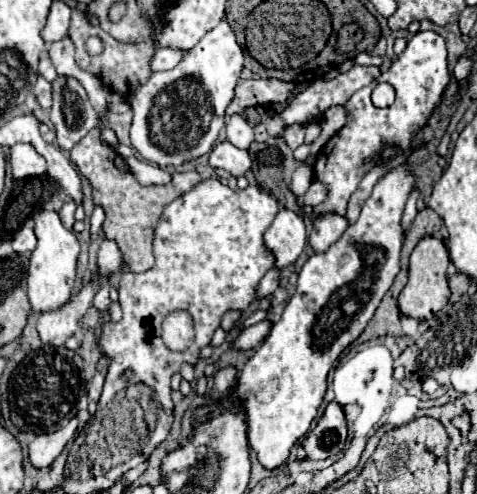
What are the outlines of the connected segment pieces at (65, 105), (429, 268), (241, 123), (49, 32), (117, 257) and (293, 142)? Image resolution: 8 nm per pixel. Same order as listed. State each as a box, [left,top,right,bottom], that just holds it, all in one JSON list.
[[51,76,97,150],[397,236,449,320],[227,114,253,150],[41,2,71,44],[99,240,121,276],[283,126,305,150]]

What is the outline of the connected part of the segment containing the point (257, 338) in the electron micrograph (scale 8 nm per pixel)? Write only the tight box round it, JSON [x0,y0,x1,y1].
[233,320,271,350]

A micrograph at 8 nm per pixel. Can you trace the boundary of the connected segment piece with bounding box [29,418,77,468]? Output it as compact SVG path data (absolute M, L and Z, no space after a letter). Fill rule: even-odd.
M77 418L53 434L41 434L29 444L29 460L35 468L47 468L61 454L61 450L75 438Z

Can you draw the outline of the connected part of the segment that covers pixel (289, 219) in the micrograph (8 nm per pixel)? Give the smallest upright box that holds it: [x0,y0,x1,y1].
[265,208,307,268]

